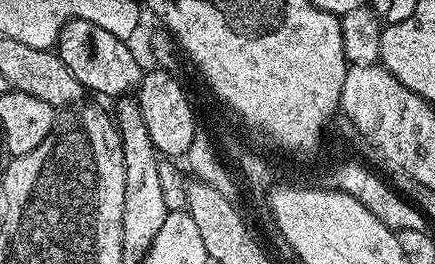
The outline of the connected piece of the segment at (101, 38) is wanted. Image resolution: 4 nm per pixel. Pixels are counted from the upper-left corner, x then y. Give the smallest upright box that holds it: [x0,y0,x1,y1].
[56,20,144,98]

